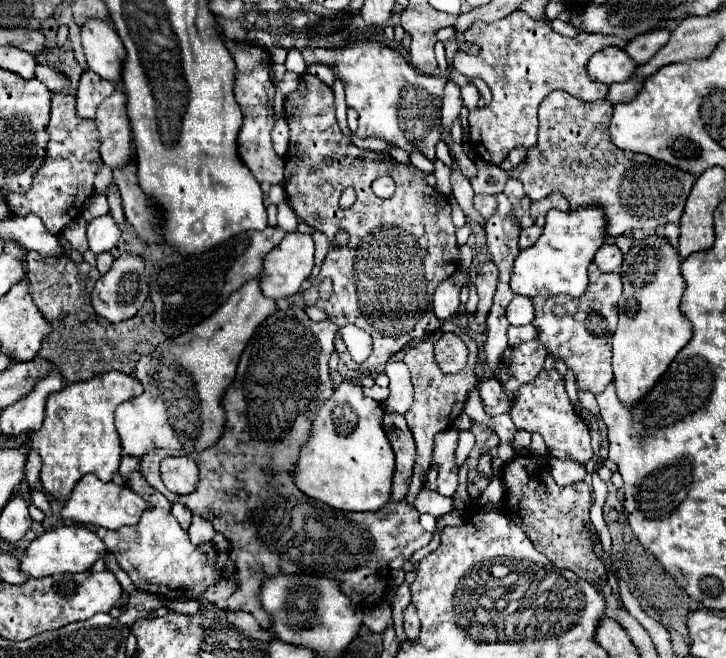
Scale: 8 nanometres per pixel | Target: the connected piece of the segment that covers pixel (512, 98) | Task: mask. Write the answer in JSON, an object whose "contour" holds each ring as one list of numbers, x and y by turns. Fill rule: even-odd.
{"contour":[[515,10,511,16,493,24,475,22,465,32,465,40,467,44,477,44,481,52,479,56,471,56,458,51,453,66,461,74,485,80,493,92,491,104,469,114,471,146,479,158,493,164,501,164,517,146,533,148,533,144,537,144,537,108,549,92,563,90,587,102,603,100,607,96,607,86,589,80,585,66,601,48,623,48,627,44,625,40,601,34,577,34,575,38,565,38,549,26,549,20,533,20,523,10]]}

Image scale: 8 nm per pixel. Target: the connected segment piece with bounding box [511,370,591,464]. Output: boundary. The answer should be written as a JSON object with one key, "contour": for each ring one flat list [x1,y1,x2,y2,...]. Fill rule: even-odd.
{"contour":[[543,370,531,384,521,388,517,402,511,408,511,418,517,426,517,430,539,432,545,438,547,448,551,448,553,456,557,456,557,458,573,458,581,464,585,464,591,458,589,428,575,414,571,402,567,398,563,378,559,376,557,370]]}

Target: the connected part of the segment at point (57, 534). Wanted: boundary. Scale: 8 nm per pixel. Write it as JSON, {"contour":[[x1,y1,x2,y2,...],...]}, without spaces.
{"contour":[[59,526,55,530,45,532,43,536,35,538,29,548,25,550,23,558,21,558,21,570,27,572,33,578,41,578,41,576,51,576,51,574,61,574,61,572,85,572,93,566,95,560,103,558,103,554,107,552,105,544,101,542,101,538,85,528,85,526]]}

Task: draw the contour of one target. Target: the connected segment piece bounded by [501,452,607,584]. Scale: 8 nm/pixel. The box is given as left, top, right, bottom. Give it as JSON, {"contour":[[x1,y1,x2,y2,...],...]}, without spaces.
{"contour":[[519,452,513,456,513,460,503,466,501,480,507,488,505,512,519,516,511,520,517,522,539,552,543,552,557,568,567,568,591,584,607,580,607,572,599,556,593,552,593,536,589,532,591,492,585,482,575,482,561,488,553,482,549,460,533,452]]}

